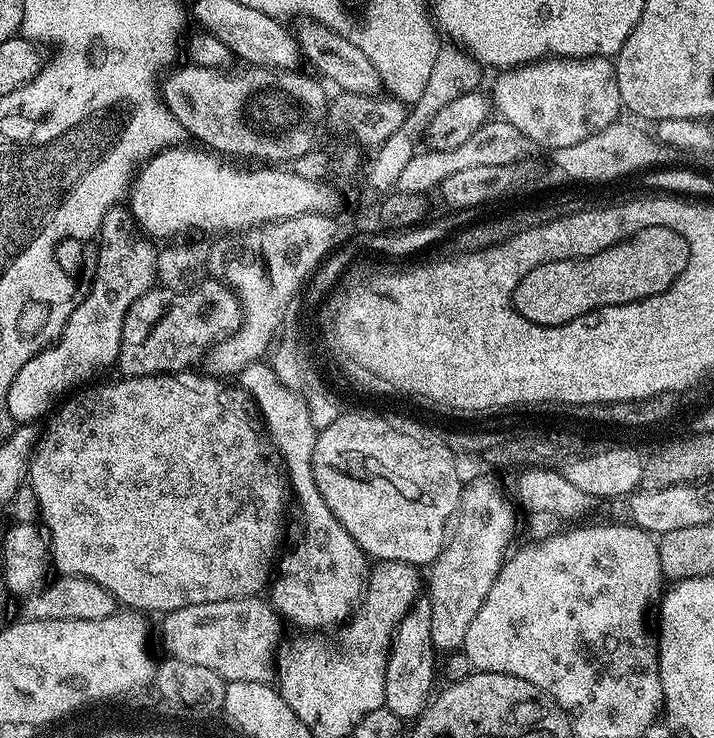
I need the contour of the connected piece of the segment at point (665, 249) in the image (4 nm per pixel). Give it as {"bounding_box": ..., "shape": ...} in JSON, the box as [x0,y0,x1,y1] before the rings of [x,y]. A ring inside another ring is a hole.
{"bounding_box":[512,226,688,326],"shape":[[[662,226],[640,228],[633,236],[627,236],[614,246],[598,254],[579,256],[577,260],[551,260],[542,266],[534,266],[518,282],[512,295],[512,305],[516,312],[538,326],[562,326],[587,312],[593,312],[606,306],[633,304],[651,296],[662,294],[679,278],[685,265],[688,264],[688,244],[674,230]]]}

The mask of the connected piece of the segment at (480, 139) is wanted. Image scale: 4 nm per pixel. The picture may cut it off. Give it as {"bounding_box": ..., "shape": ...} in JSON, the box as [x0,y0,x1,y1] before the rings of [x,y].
{"bounding_box":[395,118,544,190],"shape":[[[492,118],[452,151],[432,149],[417,151],[402,169],[395,187],[400,190],[431,190],[430,188],[443,185],[444,180],[452,174],[471,167],[515,164],[526,159],[534,162],[543,154],[544,149],[541,145],[528,138],[526,134],[522,134],[516,126],[510,125],[505,120]]]}

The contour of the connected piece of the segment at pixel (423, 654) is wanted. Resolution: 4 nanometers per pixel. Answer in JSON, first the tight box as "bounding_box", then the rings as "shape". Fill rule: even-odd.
{"bounding_box":[384,598,438,722],"shape":[[[427,598],[417,599],[396,627],[396,634],[392,637],[392,646],[388,649],[388,665],[386,666],[386,690],[384,691],[384,707],[389,708],[402,722],[415,721],[427,707],[433,695],[432,683],[438,680],[438,666],[436,670],[437,649],[433,647],[430,636],[431,602]]]}

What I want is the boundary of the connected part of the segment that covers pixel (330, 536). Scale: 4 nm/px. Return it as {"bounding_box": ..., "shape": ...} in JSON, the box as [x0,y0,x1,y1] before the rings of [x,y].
{"bounding_box":[238,363,370,628],"shape":[[[253,363],[242,369],[238,384],[255,400],[259,415],[264,415],[263,427],[282,457],[291,491],[295,499],[296,496],[300,499],[300,512],[304,515],[304,537],[297,542],[293,552],[285,551],[279,559],[278,575],[270,588],[271,599],[281,617],[304,628],[312,628],[315,624],[335,625],[349,615],[350,605],[360,598],[370,570],[370,560],[358,542],[346,534],[334,514],[330,514],[326,502],[318,494],[312,474],[312,454],[318,429],[310,422],[307,401],[280,381],[273,365],[271,368],[264,363]]]}

